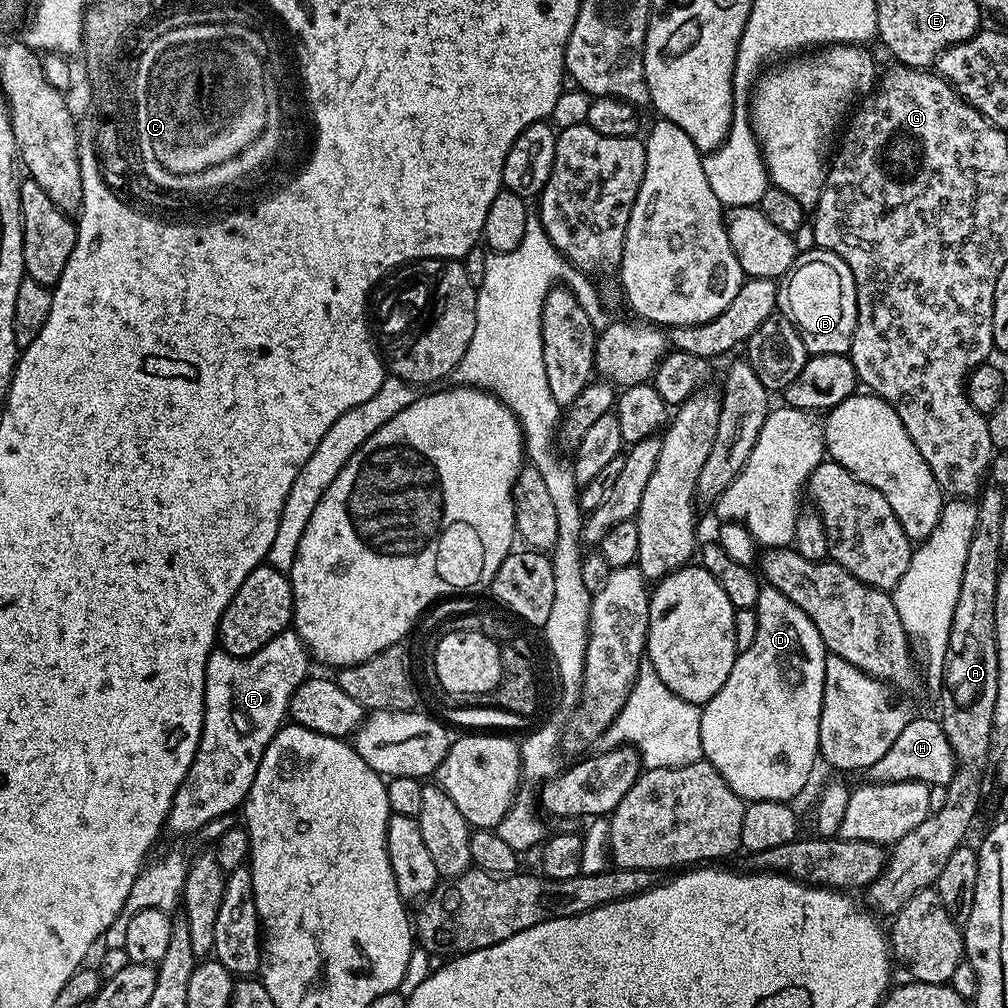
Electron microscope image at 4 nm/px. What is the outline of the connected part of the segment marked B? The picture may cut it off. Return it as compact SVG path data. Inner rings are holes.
M817 247L810 252L800 252L798 263L788 273L782 284L782 308L788 319L795 322L796 329L800 332L802 342L808 347L809 353L817 356L851 353L858 318L856 283L854 274L850 274L850 266L846 266L846 262L838 258L838 254L829 252L827 248Z

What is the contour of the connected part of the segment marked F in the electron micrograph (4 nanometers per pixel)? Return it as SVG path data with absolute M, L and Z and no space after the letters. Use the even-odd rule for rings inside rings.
M294 630L289 631L283 638L266 642L262 650L249 656L235 656L219 646L213 648L206 662L204 729L194 762L182 786L178 786L178 794L174 794L174 802L168 811L166 828L169 833L177 832L180 836L188 836L191 832L199 833L212 819L235 813L243 805L254 782L254 774L258 774L258 762L262 762L264 748L285 723L288 703L294 690L298 690L302 681L309 679L308 660L310 661L308 648Z

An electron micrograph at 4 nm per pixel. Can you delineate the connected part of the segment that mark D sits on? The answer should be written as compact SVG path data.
M761 587L755 609L758 634L754 634L754 642L737 655L730 678L726 678L722 690L703 705L700 713L703 759L709 760L714 770L722 774L730 790L745 802L792 802L807 786L820 756L820 715L829 653L814 622L810 622L810 618L802 614L786 594L782 594L782 590Z

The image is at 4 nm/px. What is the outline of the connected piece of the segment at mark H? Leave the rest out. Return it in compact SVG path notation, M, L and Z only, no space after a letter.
M920 716L917 720L916 717L909 719L908 724L902 726L902 734L898 734L898 738L894 738L894 746L890 746L890 750L886 750L886 754L882 754L882 758L878 758L878 762L874 762L874 766L866 769L866 776L874 784L917 780L931 786L933 784L948 784L951 782L952 775L956 773L957 767L958 761L952 753L952 747L942 730L939 719L932 718L932 720L927 720L926 717Z

